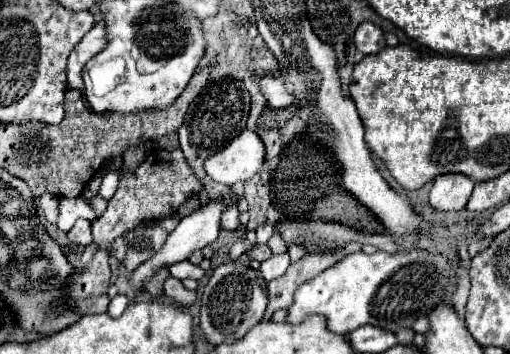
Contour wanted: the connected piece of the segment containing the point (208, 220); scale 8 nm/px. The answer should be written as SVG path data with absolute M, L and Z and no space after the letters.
M234 186L230 194L222 196L222 198L214 198L214 200L208 200L204 206L200 206L198 210L194 210L192 214L188 214L186 218L180 220L180 224L176 226L176 230L168 236L166 244L162 246L162 250L158 254L154 254L154 258L150 262L144 262L142 266L138 266L134 272L132 272L132 278L130 282L136 286L136 288L142 288L142 284L158 270L162 268L164 264L174 264L174 262L182 262L186 260L196 248L204 248L208 244L212 244L216 238L218 238L218 232L220 232L220 218L222 218L222 212L228 210L232 204L236 204L240 200L240 188Z

